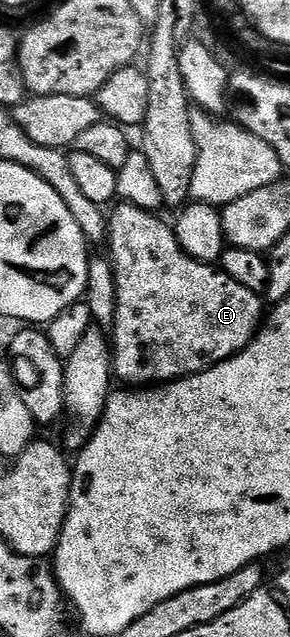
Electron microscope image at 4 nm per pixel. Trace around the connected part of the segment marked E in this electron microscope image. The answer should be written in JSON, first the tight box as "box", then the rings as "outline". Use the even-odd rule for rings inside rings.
{"box":[106,203,266,387],"outline":[[[123,203],[117,204],[111,210],[108,219],[106,249],[109,249],[107,252],[110,254],[112,270],[116,276],[116,321],[110,330],[110,344],[112,346],[112,368],[117,382],[128,387],[148,387],[153,383],[179,381],[181,377],[192,377],[196,373],[206,371],[210,367],[230,359],[235,353],[240,353],[252,342],[256,330],[260,328],[262,318],[266,313],[266,308],[264,309],[265,302],[262,300],[261,294],[250,291],[250,287],[242,287],[242,283],[230,279],[230,275],[226,275],[215,264],[206,261],[195,261],[193,257],[186,255],[186,251],[182,251],[182,247],[178,243],[175,228],[169,222],[167,225],[160,218],[160,215],[146,211],[142,207],[134,207]]]}

